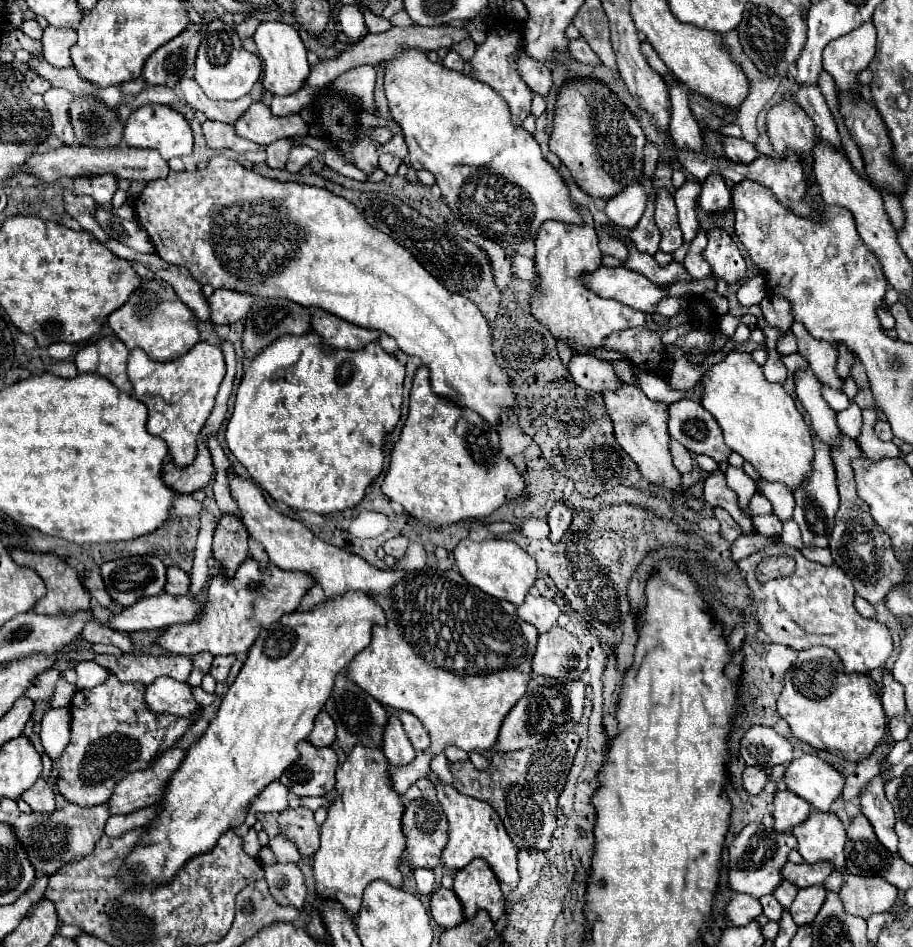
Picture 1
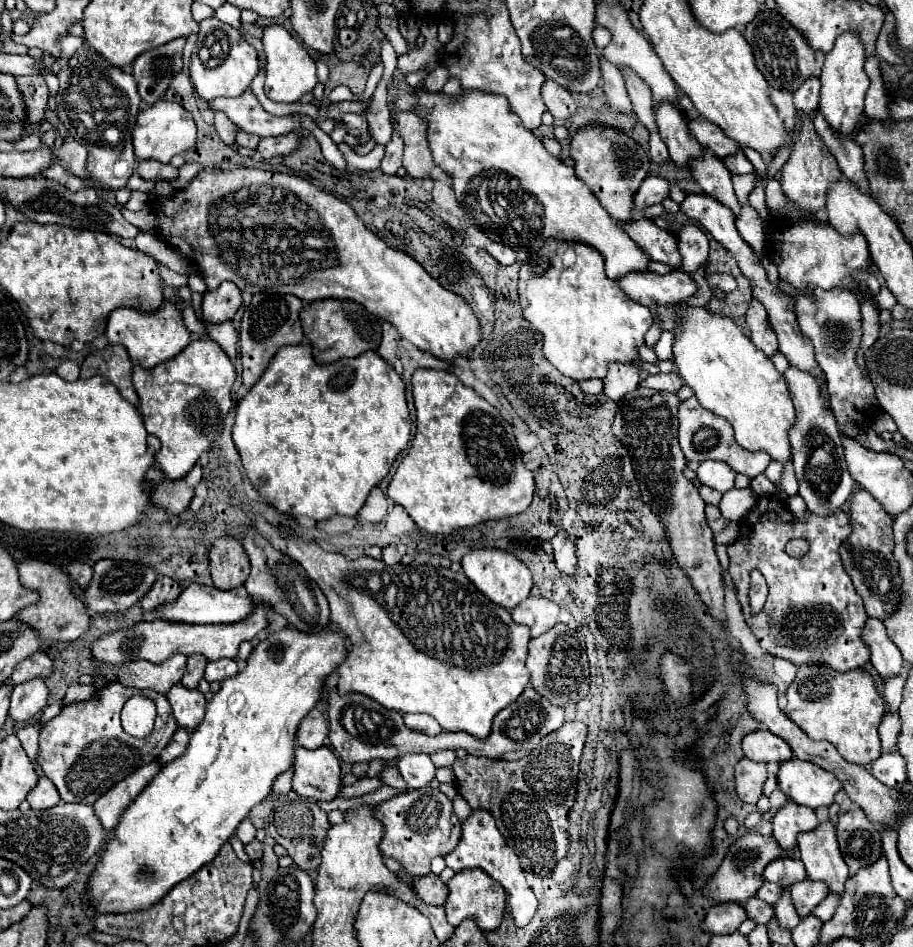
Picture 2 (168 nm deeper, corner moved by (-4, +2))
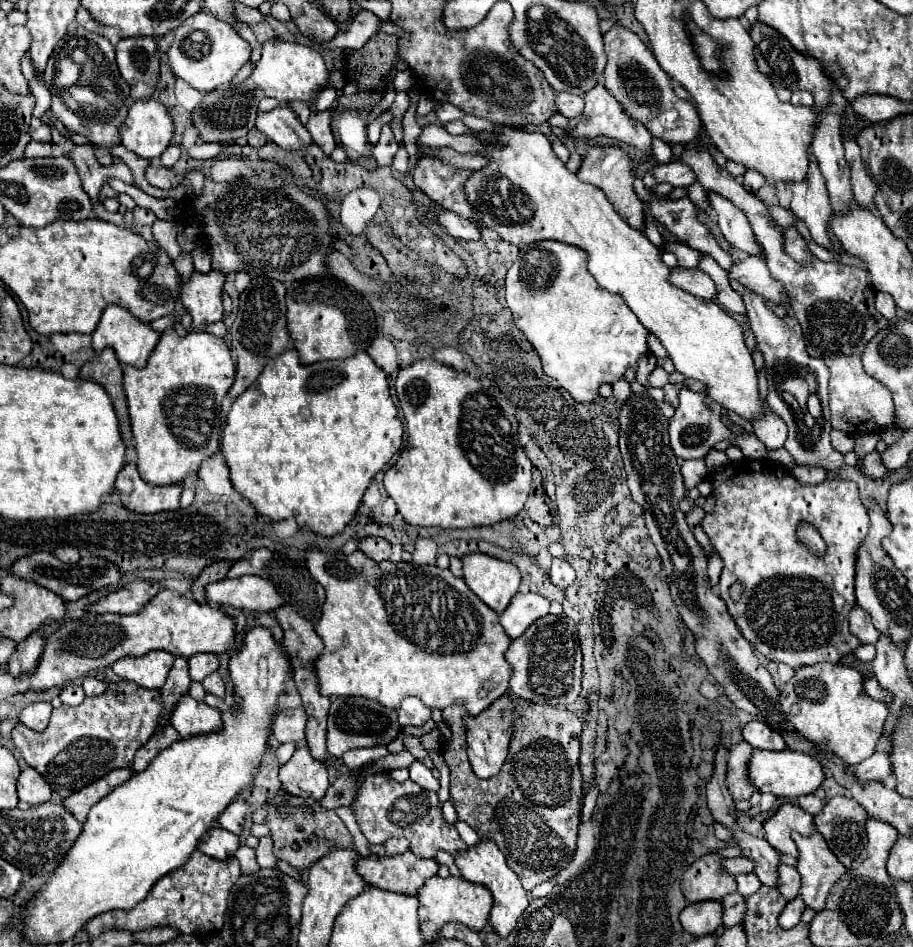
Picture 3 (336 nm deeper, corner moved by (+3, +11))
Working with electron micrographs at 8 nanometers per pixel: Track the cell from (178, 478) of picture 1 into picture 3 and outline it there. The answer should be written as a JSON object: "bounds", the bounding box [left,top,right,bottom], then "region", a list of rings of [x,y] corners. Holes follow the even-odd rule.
{"bounds":[116,462,184,514],"region":[[[128,462],[116,478],[116,490],[122,494],[124,506],[140,514],[152,514],[162,510],[178,510],[180,494],[184,484],[176,482],[170,486],[154,486],[142,480],[134,462]]]}

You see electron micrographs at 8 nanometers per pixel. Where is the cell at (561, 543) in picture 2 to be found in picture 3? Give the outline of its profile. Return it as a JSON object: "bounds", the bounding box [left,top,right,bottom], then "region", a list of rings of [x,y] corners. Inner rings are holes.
{"bounds":[550,558,574,588],"region":[[[554,558],[550,568],[550,580],[560,588],[568,588],[574,582],[574,568],[570,566],[570,562],[562,558]]]}

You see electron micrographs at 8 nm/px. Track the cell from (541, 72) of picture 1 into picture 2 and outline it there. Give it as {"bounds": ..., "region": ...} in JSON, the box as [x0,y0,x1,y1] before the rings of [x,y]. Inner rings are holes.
{"bounds":[543,79,577,119],"region":[[[547,79],[543,85],[543,101],[555,119],[569,119],[577,109],[573,95],[551,79]]]}

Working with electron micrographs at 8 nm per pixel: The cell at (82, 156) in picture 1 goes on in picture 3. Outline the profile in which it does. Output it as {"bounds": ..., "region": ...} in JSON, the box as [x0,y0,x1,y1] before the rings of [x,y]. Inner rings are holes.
{"bounds":[146,166,182,190],"region":[[[148,166],[146,180],[156,188],[168,190],[168,188],[178,186],[182,182],[182,176],[178,176],[172,168],[166,168],[166,166]]]}

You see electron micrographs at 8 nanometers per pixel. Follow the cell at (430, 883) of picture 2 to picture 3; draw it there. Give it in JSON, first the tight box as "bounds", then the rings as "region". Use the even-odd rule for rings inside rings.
{"bounds":[358,852,438,896],"region":[[[412,852],[400,856],[370,856],[358,860],[360,876],[382,890],[418,896],[424,882],[436,876],[438,862],[416,858]]]}

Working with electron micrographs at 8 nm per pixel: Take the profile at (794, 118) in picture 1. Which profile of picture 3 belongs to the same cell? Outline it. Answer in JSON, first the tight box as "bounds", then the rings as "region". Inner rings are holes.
{"bounds":[786,154,832,248],"region":[[[812,154],[808,156],[808,174],[800,182],[786,182],[786,190],[792,194],[790,210],[806,222],[812,238],[816,244],[830,248],[832,242],[828,238],[828,216],[832,214],[830,198],[826,190],[824,176],[820,174],[820,168],[816,164],[816,158]]]}

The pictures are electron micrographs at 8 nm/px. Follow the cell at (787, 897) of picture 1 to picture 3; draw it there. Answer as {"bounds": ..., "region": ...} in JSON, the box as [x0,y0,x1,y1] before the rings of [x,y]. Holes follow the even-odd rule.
{"bounds":[736,874,762,896],"region":[[[738,874],[736,882],[738,882],[738,892],[744,896],[756,894],[762,886],[762,882],[756,878],[756,874]]]}

